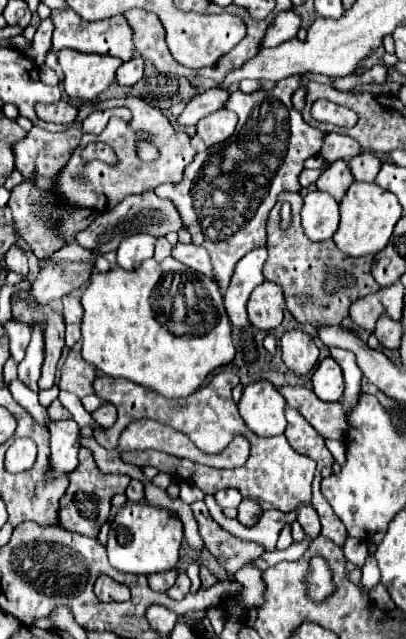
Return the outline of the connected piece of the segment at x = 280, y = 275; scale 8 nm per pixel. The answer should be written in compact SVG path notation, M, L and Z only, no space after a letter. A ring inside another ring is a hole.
M288 192L288 202L292 204L292 224L288 228L280 226L280 202L270 210L268 218L268 260L264 264L264 278L274 280L284 288L286 308L300 324L312 324L316 328L320 326L338 326L346 316L352 302L358 298L364 298L372 292L378 292L382 286L374 280L370 274L372 256L352 257L342 254L334 241L328 239L322 242L312 242L306 238L302 224L300 224L300 208L302 208L302 196L300 192ZM328 268L340 268L348 276L354 276L354 286L338 288L334 292L324 290L324 282L328 278Z

